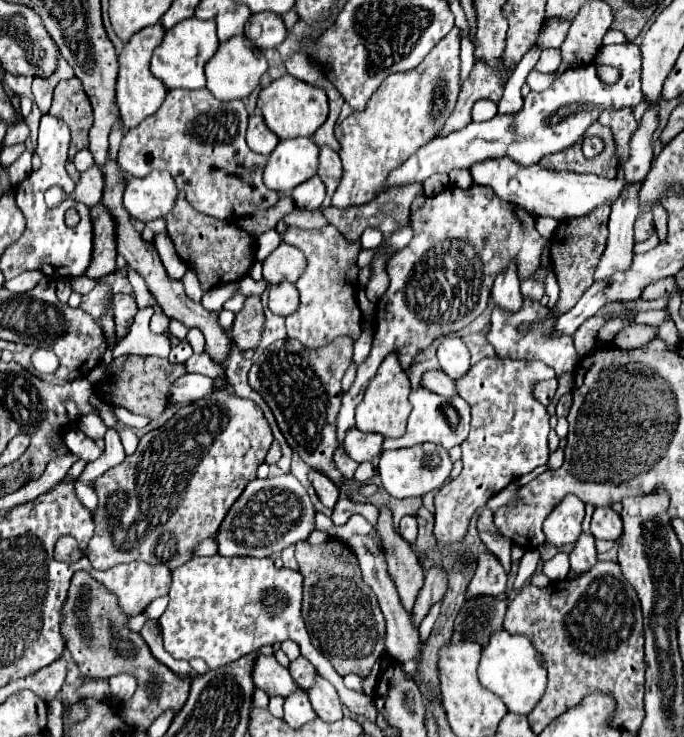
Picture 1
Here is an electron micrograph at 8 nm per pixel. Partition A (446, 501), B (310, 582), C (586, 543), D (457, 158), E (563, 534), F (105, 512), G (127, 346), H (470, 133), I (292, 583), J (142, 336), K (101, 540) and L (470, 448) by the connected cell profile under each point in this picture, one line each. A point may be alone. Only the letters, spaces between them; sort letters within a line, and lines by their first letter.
A L
B
C
D H
E
F K
G J
I

